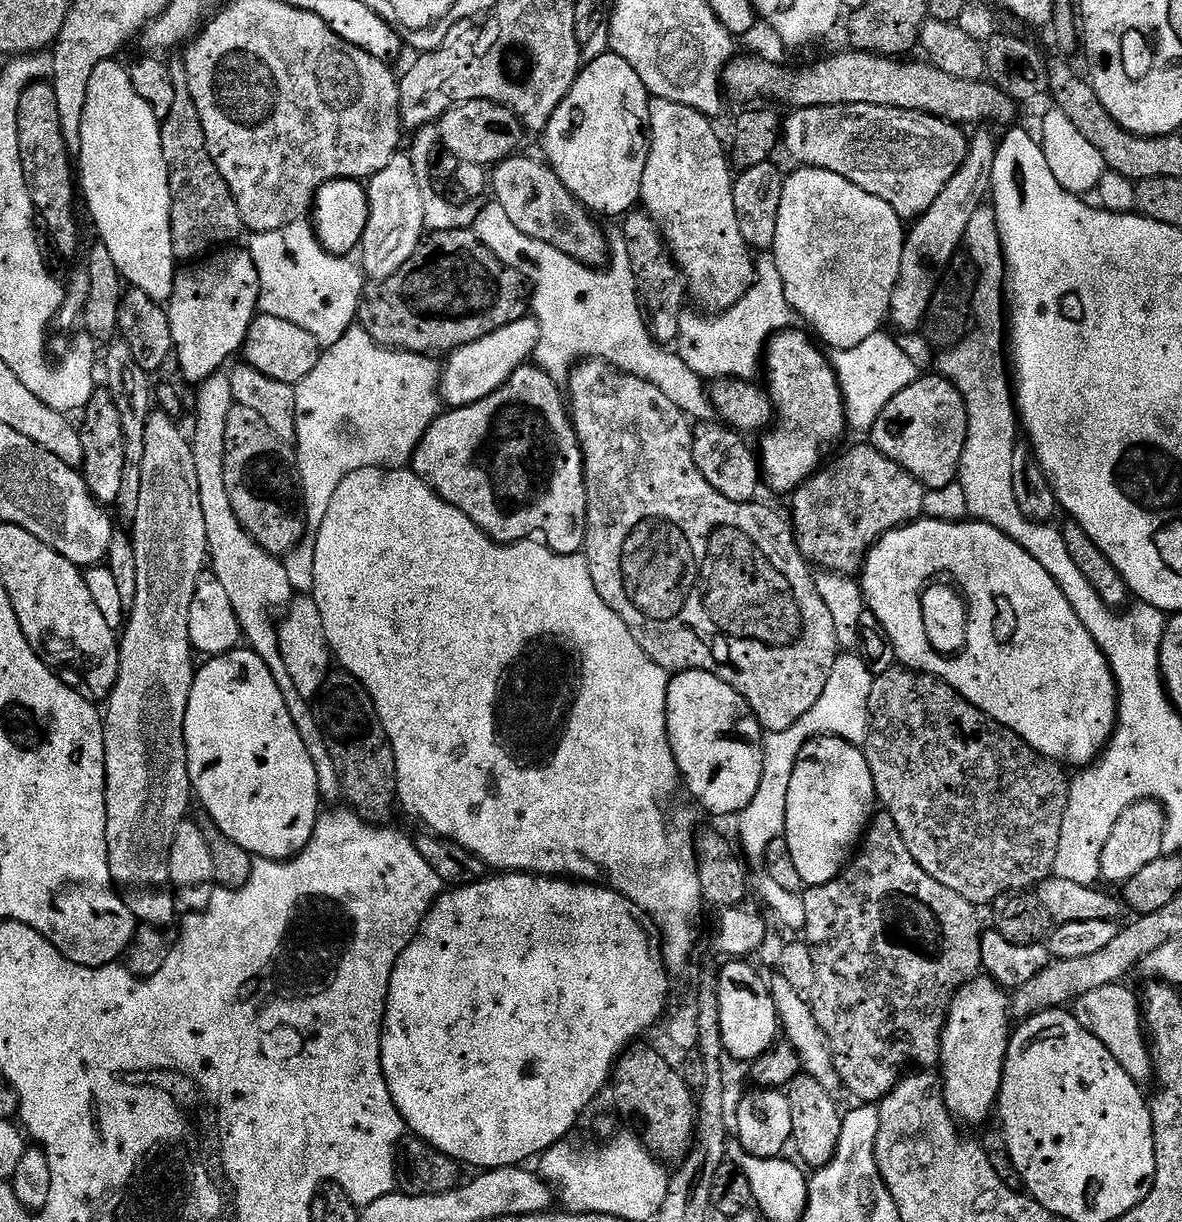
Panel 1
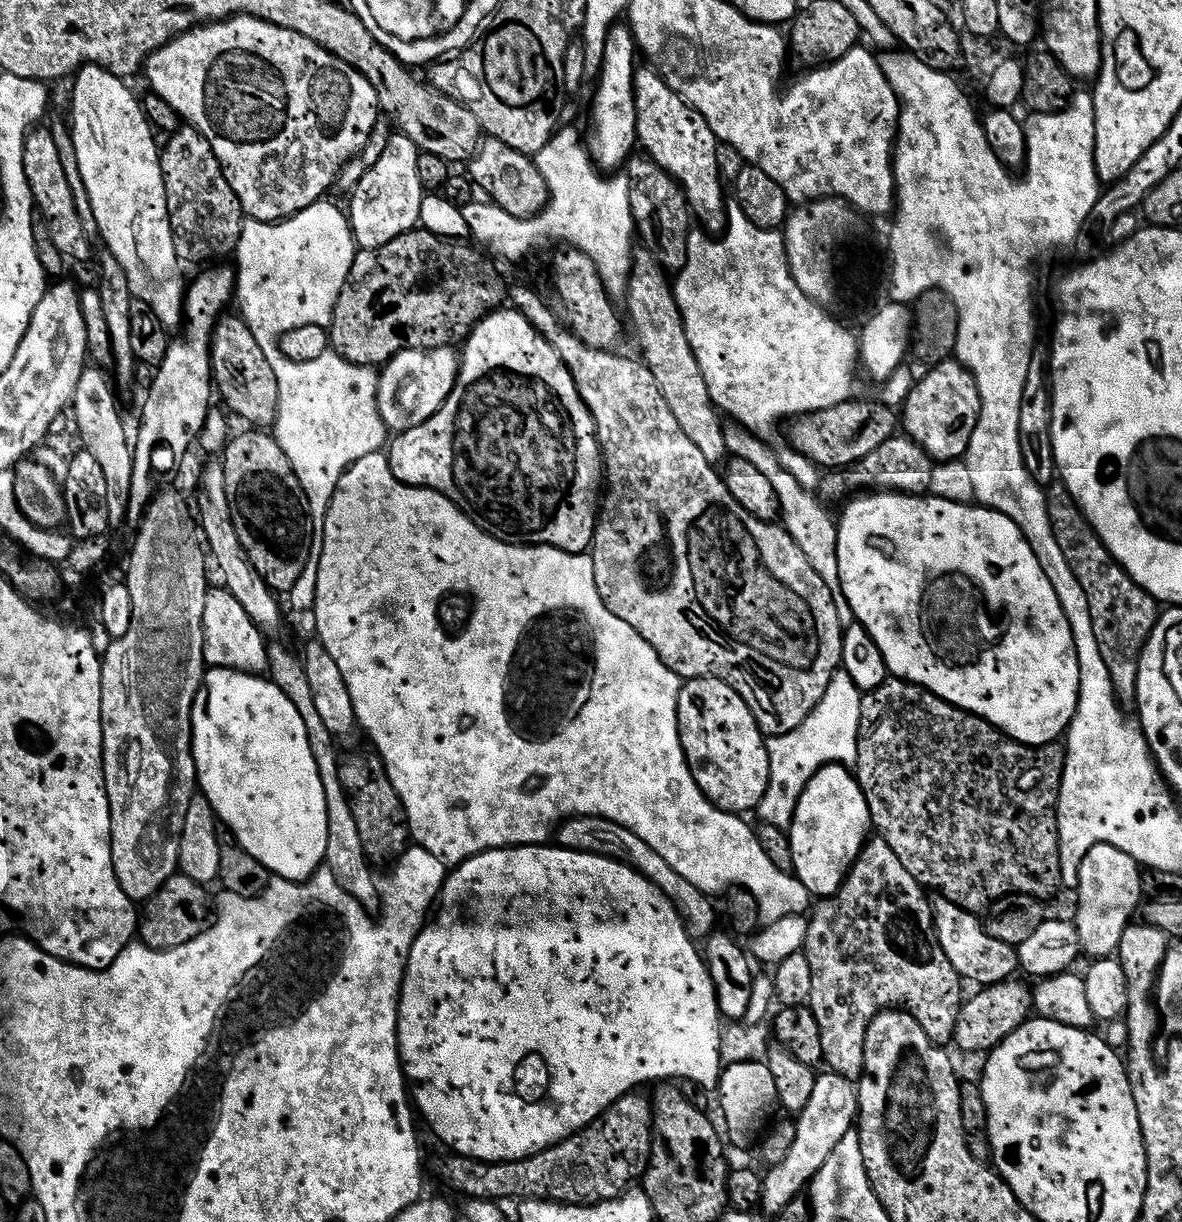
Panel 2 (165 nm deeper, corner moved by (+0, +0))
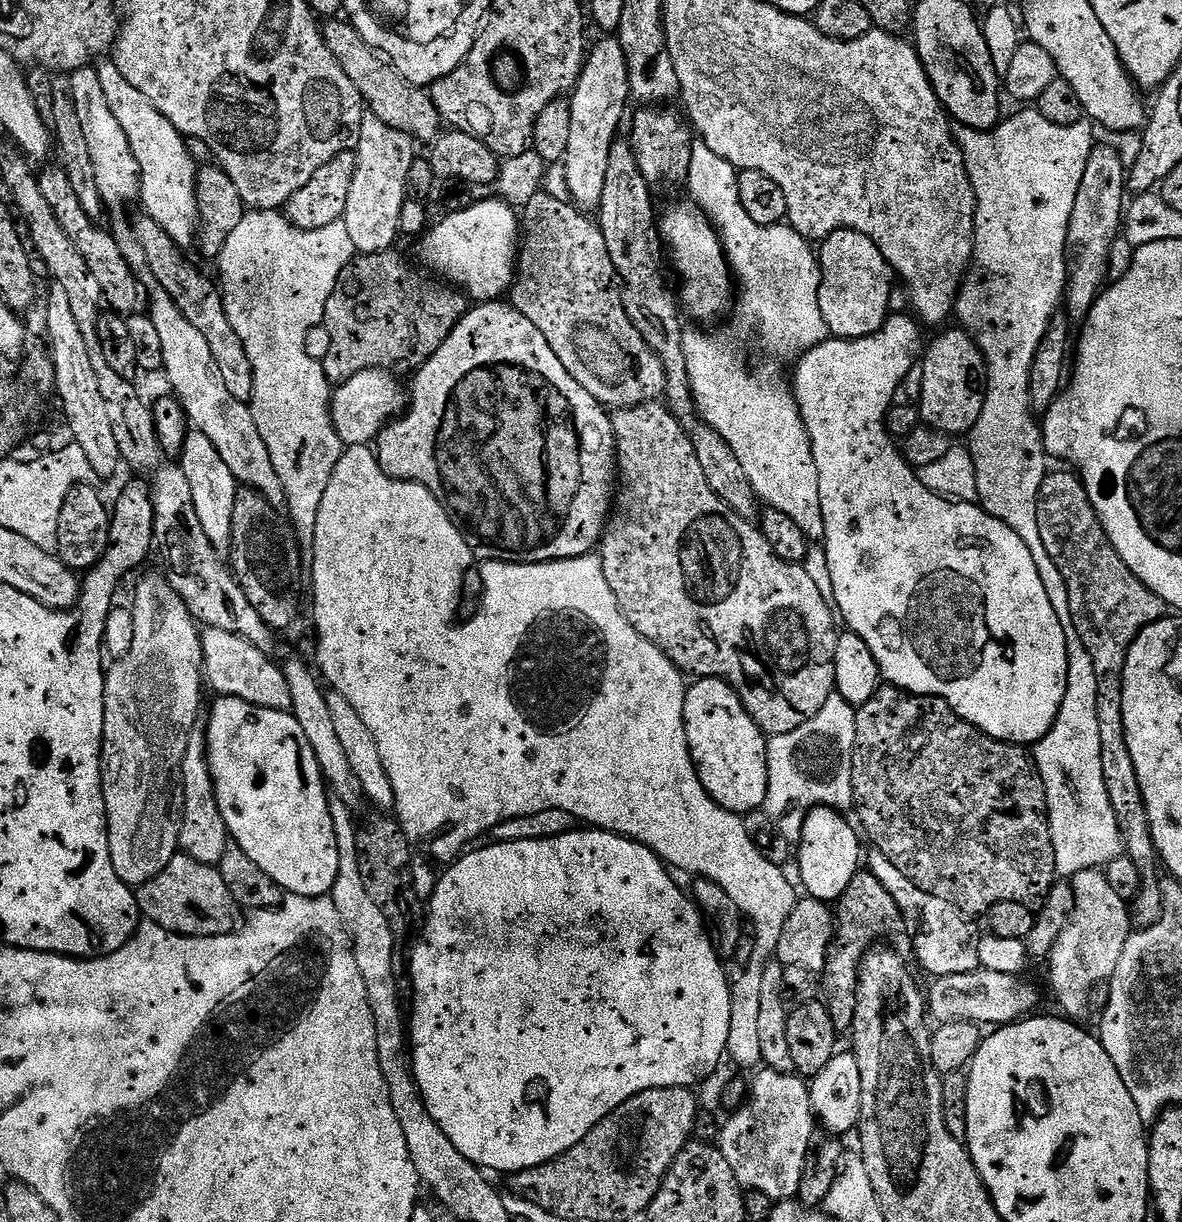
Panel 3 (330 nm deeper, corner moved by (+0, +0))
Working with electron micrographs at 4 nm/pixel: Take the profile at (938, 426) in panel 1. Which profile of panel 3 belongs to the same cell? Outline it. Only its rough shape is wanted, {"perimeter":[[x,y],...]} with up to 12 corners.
{"perimeter":[[967,331],[927,345],[920,418],[953,438],[978,422],[988,365]]}

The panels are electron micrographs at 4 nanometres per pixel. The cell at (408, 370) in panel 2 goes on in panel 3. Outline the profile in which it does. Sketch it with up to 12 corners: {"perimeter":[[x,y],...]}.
{"perimeter":[[383,368],[332,394],[345,446],[371,445],[406,408],[406,388]]}

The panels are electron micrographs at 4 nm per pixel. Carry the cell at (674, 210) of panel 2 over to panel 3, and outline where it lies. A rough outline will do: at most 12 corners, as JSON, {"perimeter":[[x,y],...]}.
{"perimeter":[[640,106],[630,143],[649,186],[683,185],[694,129],[672,106]]}

